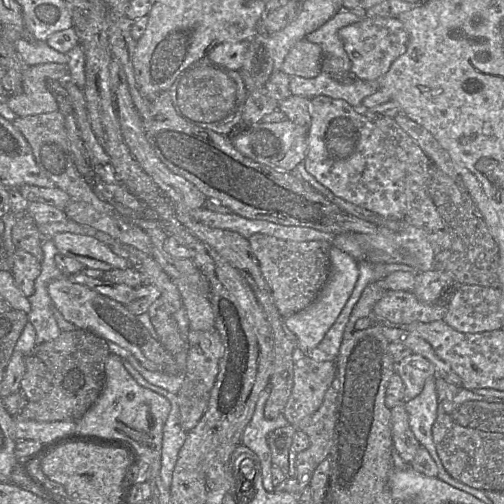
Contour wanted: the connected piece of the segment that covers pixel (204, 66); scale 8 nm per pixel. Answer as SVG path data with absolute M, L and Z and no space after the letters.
M207 55L182 72L169 91L176 111L190 124L229 136L242 123L248 91L239 71L217 65Z

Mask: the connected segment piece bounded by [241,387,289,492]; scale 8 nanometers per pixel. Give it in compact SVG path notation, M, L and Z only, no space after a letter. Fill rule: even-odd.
M267 387L260 393L253 415L241 435L241 444L250 448L257 455L259 460L260 457L262 458L263 486L266 491L272 492L274 491L274 486L271 480L271 466L273 464L271 461L271 451L267 444L267 435L269 431L284 427L289 423L283 414L280 414L274 419L267 419L264 416L264 407L268 399L269 392L270 389Z

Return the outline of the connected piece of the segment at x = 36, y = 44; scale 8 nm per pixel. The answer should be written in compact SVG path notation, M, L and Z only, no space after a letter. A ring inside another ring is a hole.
M23 37L15 42L14 47L24 66L46 63L67 64L68 56L50 47L46 41L37 41Z

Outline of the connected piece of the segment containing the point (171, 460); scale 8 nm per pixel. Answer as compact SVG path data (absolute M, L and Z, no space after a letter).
M122 359L122 364L140 386L164 396L170 403L170 412L163 426L160 467L161 480L169 489L178 453L187 435L179 423L178 396L149 383L126 359Z

